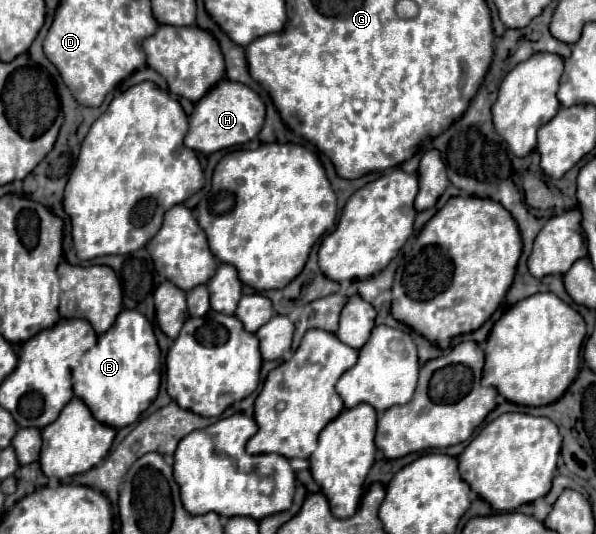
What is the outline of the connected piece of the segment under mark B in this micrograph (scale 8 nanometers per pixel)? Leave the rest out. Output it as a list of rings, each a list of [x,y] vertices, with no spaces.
[[[123,309],[113,327],[101,333],[95,347],[73,367],[73,393],[85,401],[97,421],[117,429],[137,421],[157,397],[159,383],[161,351],[151,323],[135,309]]]

